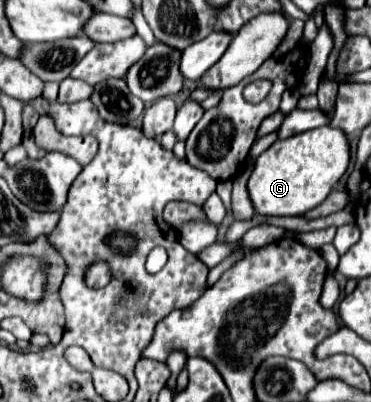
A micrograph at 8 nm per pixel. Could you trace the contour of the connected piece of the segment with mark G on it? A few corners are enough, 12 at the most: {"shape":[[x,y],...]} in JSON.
{"shape":[[330,125],[272,143],[248,195],[264,217],[320,205],[350,161]]}

